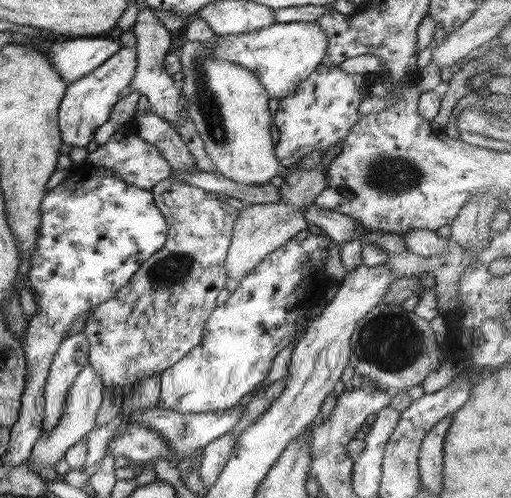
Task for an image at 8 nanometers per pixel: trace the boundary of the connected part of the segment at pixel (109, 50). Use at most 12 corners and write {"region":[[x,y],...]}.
{"region":[[81,37],[48,43],[57,73],[73,83],[121,48],[110,38]]}

